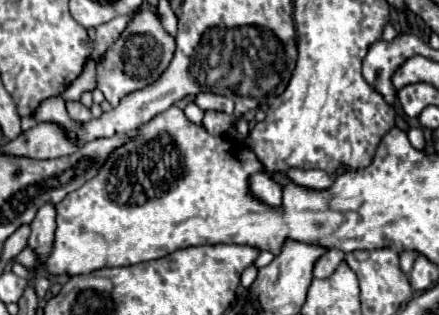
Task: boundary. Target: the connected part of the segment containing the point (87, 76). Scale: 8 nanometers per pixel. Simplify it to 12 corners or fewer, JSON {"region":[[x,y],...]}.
{"region":[[86,61],[82,75],[62,93],[80,99],[96,87],[96,61]]}

